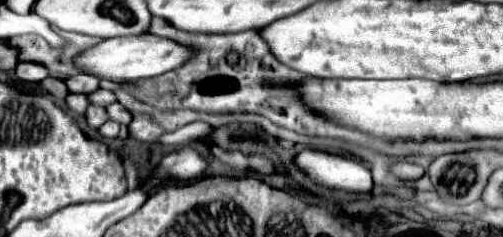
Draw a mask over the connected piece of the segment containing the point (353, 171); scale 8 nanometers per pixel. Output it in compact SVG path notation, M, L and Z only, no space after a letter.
M303 149L295 158L300 173L309 175L319 185L329 189L371 191L371 171L357 159L333 155L315 149Z

